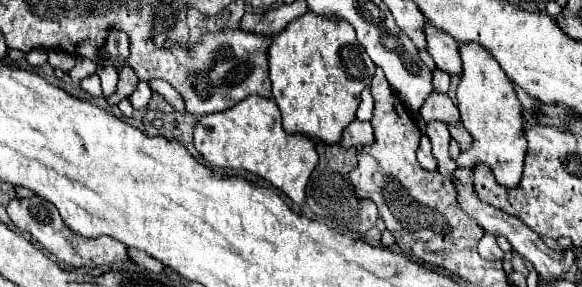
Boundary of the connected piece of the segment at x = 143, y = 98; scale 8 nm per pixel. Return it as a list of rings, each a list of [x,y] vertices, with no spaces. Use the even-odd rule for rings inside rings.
[[[140,81],[140,85],[136,87],[136,91],[130,95],[130,103],[132,103],[134,109],[142,109],[142,107],[148,105],[150,97],[152,97],[152,89],[148,87],[148,83]]]

